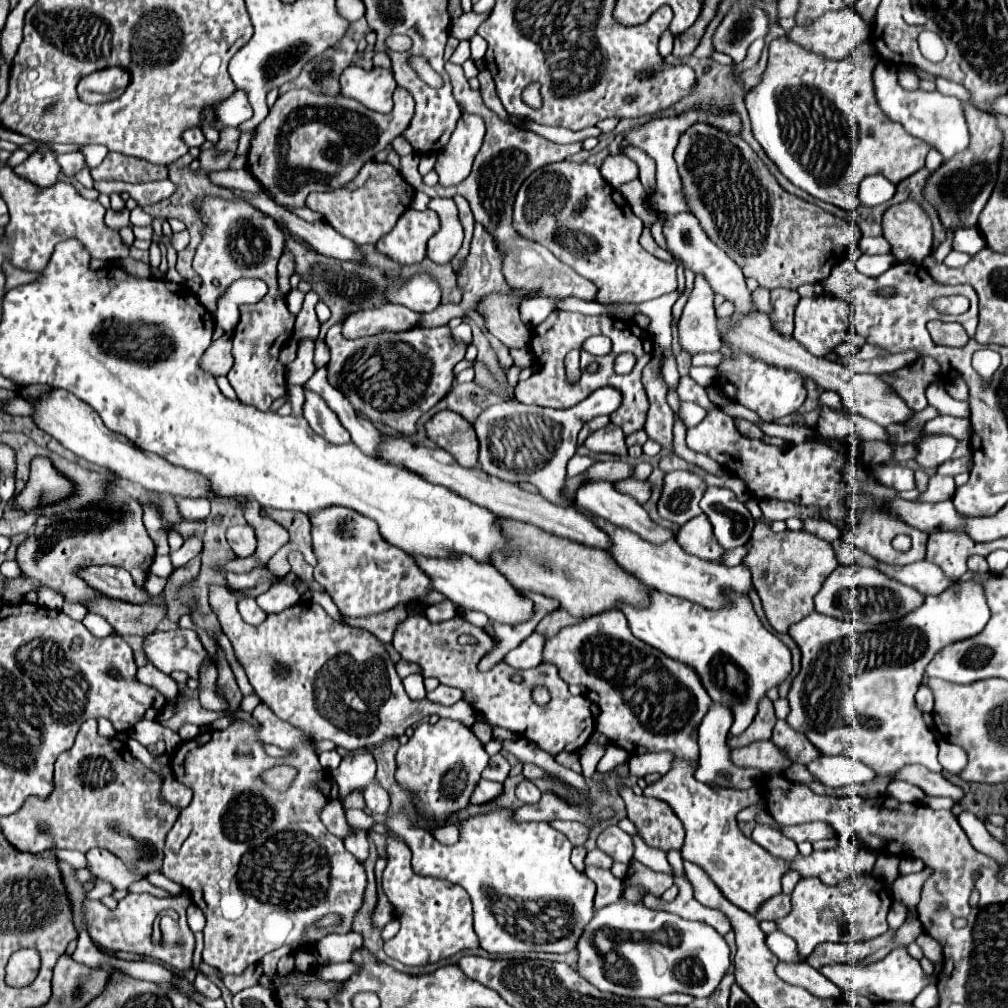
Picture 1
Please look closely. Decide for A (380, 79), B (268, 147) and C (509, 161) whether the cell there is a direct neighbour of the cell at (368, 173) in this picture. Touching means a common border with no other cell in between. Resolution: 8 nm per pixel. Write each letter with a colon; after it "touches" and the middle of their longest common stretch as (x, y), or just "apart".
A: apart
B: touches (337, 188)
C: touches (405, 180)

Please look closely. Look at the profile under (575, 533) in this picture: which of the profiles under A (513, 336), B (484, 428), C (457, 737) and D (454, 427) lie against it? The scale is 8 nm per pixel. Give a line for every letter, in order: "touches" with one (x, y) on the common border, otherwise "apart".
A: apart
B: touches (553, 502)
C: apart
D: touches (456, 459)

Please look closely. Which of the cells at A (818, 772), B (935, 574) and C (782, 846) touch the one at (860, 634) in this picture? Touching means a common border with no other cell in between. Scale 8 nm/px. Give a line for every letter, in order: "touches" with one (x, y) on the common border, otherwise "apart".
A: touches (841, 755)
B: touches (941, 592)
C: apart

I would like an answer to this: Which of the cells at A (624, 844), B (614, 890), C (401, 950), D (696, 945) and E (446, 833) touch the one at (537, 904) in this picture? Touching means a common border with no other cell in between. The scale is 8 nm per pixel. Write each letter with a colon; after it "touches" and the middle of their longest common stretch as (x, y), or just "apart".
A: apart
B: touches (594, 888)
C: touches (447, 881)
D: touches (583, 929)
E: touches (444, 843)

